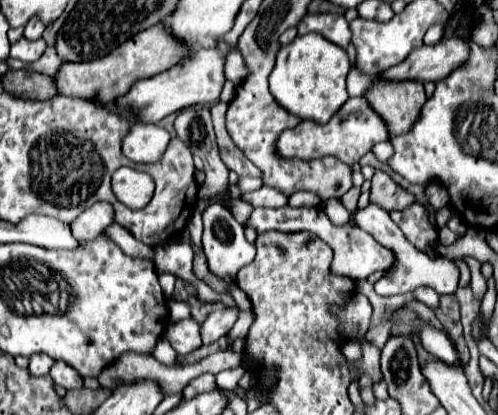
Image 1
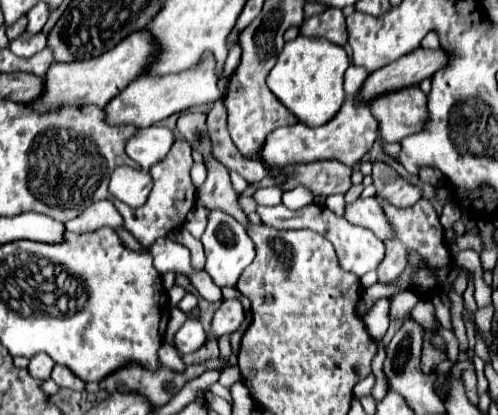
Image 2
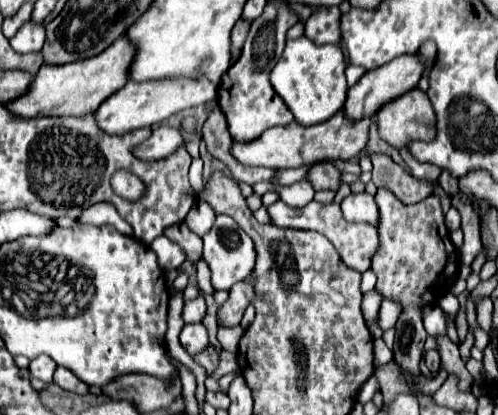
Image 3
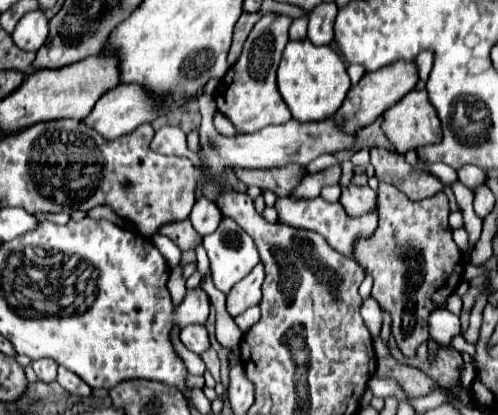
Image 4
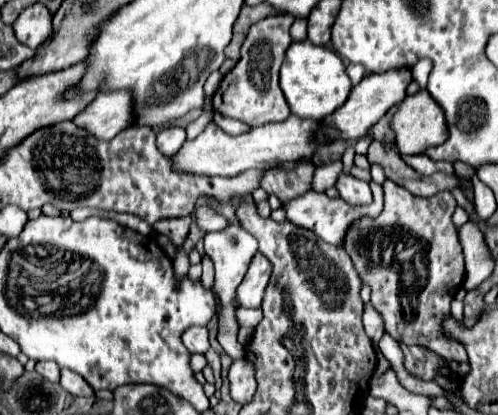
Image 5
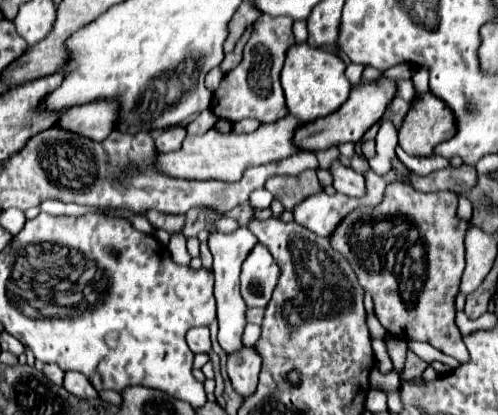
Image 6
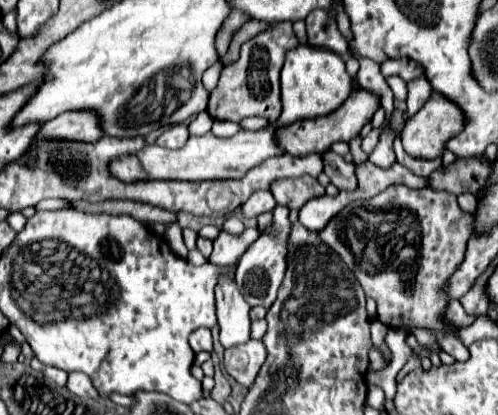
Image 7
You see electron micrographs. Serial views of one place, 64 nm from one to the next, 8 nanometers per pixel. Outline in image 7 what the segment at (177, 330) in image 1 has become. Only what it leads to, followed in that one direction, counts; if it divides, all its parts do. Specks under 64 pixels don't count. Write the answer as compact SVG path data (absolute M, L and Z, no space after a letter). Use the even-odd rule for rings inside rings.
M198 328L190 334L190 348L194 352L200 352L200 350L206 350L206 352L212 352L212 336L210 336L210 330L208 328Z

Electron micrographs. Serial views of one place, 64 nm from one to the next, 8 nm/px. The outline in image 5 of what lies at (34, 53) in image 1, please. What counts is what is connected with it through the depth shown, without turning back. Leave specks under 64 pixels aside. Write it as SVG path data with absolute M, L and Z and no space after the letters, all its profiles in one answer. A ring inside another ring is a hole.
M40 2L28 6L14 22L14 34L22 44L36 50L52 34L52 16L46 6Z

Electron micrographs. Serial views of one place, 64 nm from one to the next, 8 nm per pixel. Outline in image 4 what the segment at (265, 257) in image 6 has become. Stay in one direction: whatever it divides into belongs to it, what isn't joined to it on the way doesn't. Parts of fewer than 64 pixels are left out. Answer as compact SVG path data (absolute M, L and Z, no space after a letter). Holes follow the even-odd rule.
M258 264L244 280L240 280L240 284L236 284L232 288L232 292L228 294L228 302L226 302L226 310L230 314L230 318L236 318L238 314L242 314L248 306L258 306L260 302L260 286L264 282L264 268L262 264Z

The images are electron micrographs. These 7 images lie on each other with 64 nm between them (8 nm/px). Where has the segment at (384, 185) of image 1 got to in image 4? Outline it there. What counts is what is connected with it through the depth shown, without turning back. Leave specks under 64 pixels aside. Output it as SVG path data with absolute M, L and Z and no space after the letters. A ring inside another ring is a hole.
M372 148L370 158L372 158L372 166L376 170L376 178L378 180L390 178L390 182L400 192L404 192L410 200L430 198L444 188L436 176L417 171L402 154L388 152L384 148Z

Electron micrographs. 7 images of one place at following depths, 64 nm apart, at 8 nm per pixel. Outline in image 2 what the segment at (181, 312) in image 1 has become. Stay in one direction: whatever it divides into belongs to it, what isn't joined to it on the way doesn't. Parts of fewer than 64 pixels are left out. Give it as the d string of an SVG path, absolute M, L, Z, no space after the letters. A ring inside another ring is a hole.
M188 292L177 304L177 306L186 314L188 318L194 318L191 316L191 310L197 306L197 297L195 297L194 294Z

